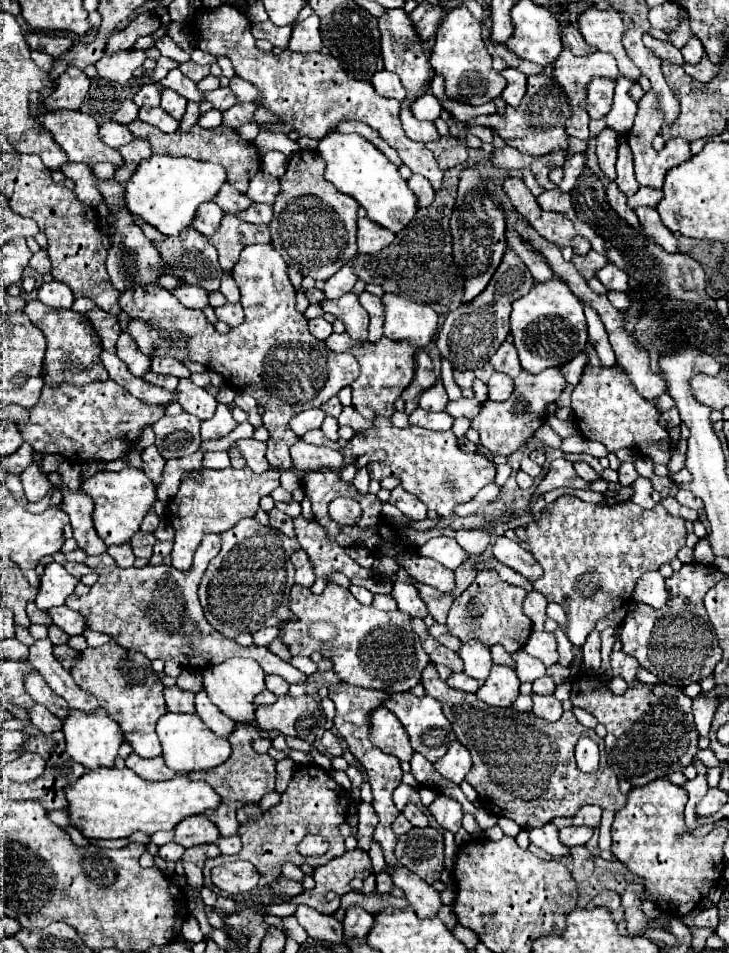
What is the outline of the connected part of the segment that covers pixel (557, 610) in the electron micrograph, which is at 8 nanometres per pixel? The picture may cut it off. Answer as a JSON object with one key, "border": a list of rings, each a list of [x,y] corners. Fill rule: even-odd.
{"border":[[[550,602],[546,608],[546,614],[548,618],[552,618],[552,620],[558,622],[558,628],[560,628],[560,630],[566,632],[566,628],[568,628],[568,616],[566,616],[566,612],[564,612],[564,608],[562,608],[560,604]]]}

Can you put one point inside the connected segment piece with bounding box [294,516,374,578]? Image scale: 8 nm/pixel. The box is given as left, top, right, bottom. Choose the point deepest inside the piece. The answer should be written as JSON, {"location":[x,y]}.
{"location":[328,556]}

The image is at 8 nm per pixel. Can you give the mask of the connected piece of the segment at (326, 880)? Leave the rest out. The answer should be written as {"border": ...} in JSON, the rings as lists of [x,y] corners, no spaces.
{"border":[[[360,848],[348,850],[344,856],[338,856],[338,858],[330,860],[328,864],[314,868],[314,882],[316,882],[316,886],[314,886],[312,890],[304,892],[302,896],[296,896],[294,902],[296,902],[296,906],[298,906],[298,904],[308,904],[308,906],[312,906],[312,908],[316,908],[316,910],[320,910],[320,912],[324,912],[324,914],[334,914],[334,912],[338,910],[338,906],[340,906],[340,896],[350,890],[350,880],[356,878],[356,876],[364,880],[364,892],[366,892],[366,894],[374,890],[374,886],[376,886],[376,884],[374,884],[376,874],[374,874],[374,870],[372,870],[368,852],[362,852]]]}

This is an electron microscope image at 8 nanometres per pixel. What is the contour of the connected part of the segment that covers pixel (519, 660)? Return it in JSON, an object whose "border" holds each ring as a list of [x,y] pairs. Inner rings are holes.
{"border":[[[524,650],[514,652],[512,658],[516,662],[516,672],[520,682],[534,682],[536,678],[542,678],[546,674],[546,666],[534,656],[528,656]]]}

